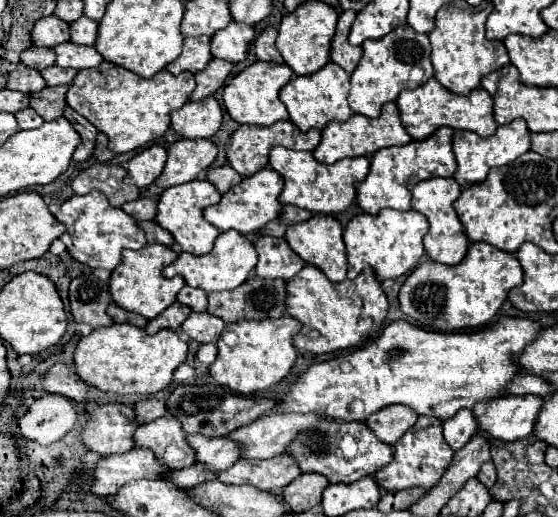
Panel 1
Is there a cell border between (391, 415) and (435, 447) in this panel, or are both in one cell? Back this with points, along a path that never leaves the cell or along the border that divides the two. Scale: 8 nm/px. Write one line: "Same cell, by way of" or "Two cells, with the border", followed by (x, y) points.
Two cells, with the border (393, 445), (403, 436), (403, 433), (406, 433), (410, 428), (412, 428), (412, 426), (414, 426), (414, 424), (417, 422), (419, 415)

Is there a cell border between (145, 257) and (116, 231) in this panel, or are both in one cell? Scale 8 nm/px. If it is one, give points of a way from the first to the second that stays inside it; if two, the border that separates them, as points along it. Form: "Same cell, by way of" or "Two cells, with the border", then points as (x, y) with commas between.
Two cells, with the border (112, 271), (120, 264), (121, 255), (125, 249), (139, 250), (147, 246), (147, 244)

